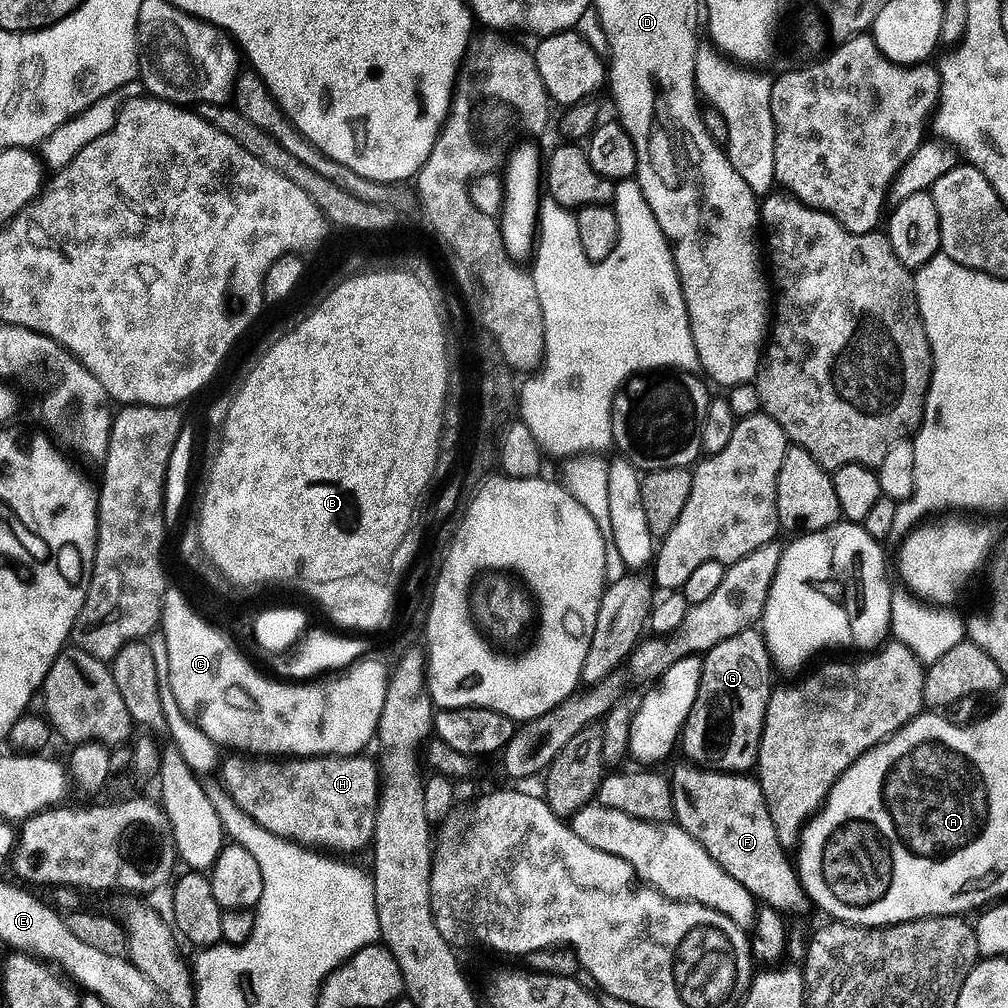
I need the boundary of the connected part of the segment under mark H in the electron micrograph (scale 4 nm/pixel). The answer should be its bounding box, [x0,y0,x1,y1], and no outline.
[222,754,382,854]

